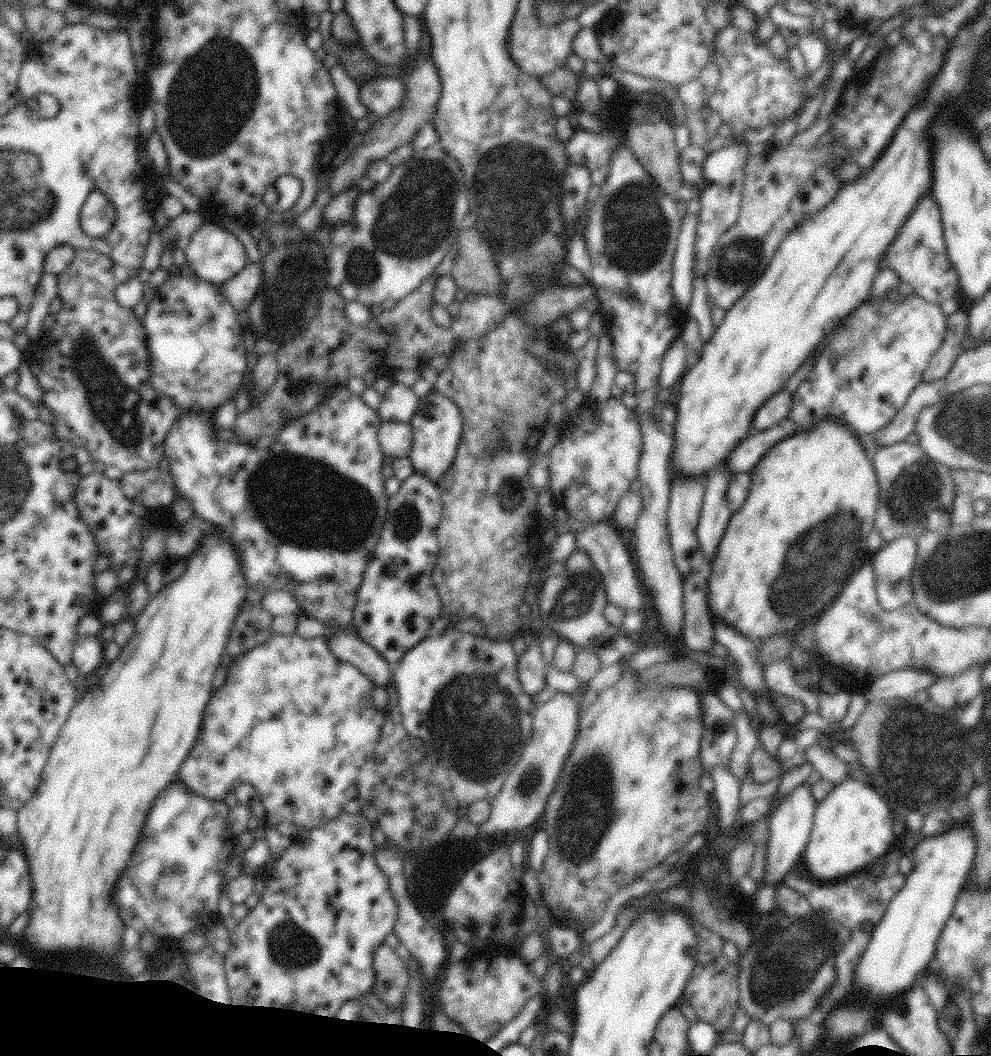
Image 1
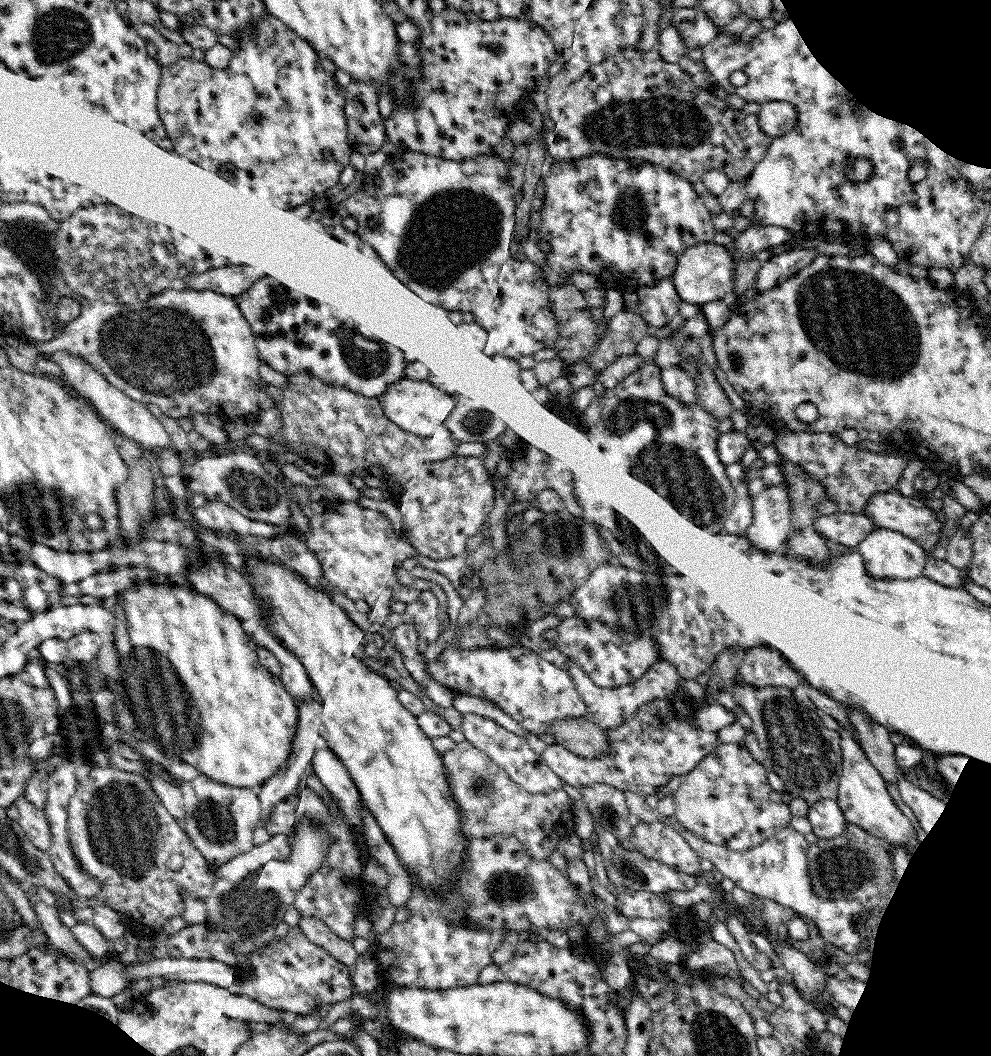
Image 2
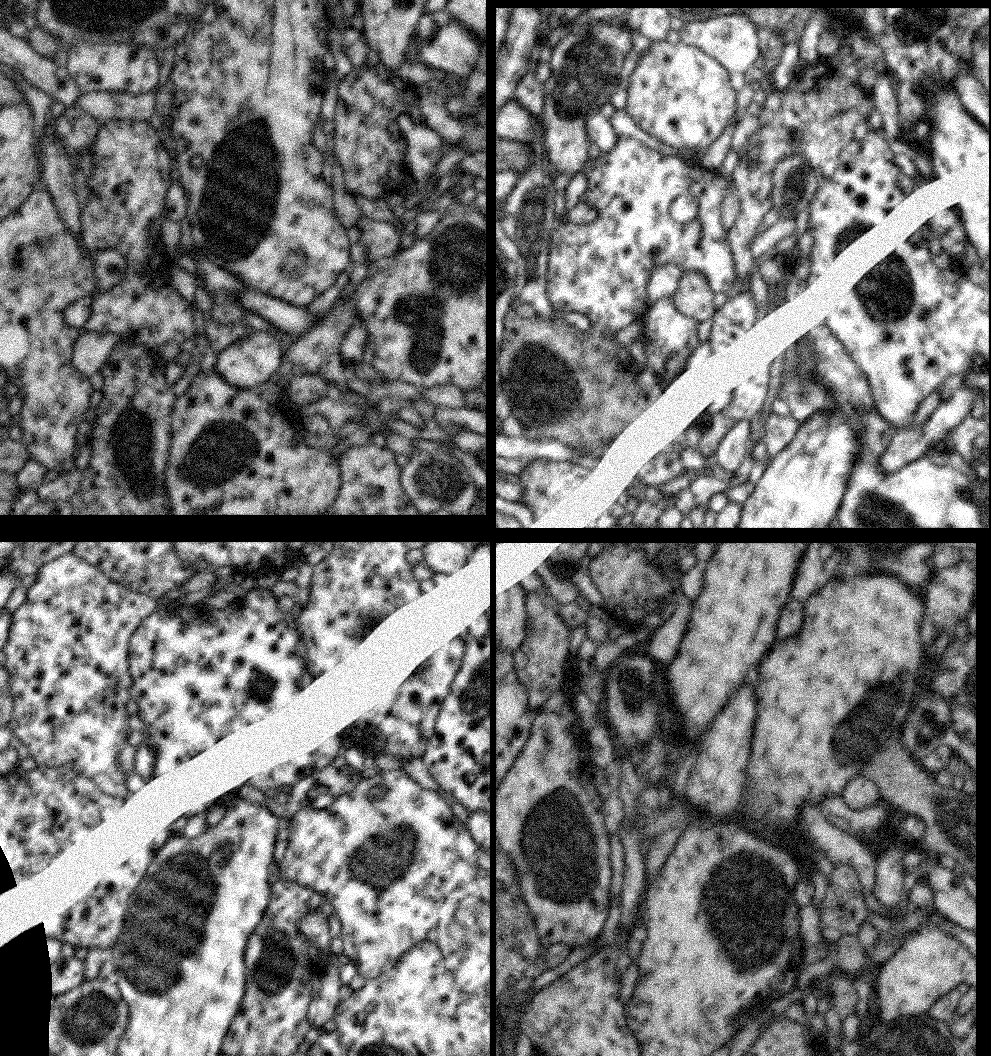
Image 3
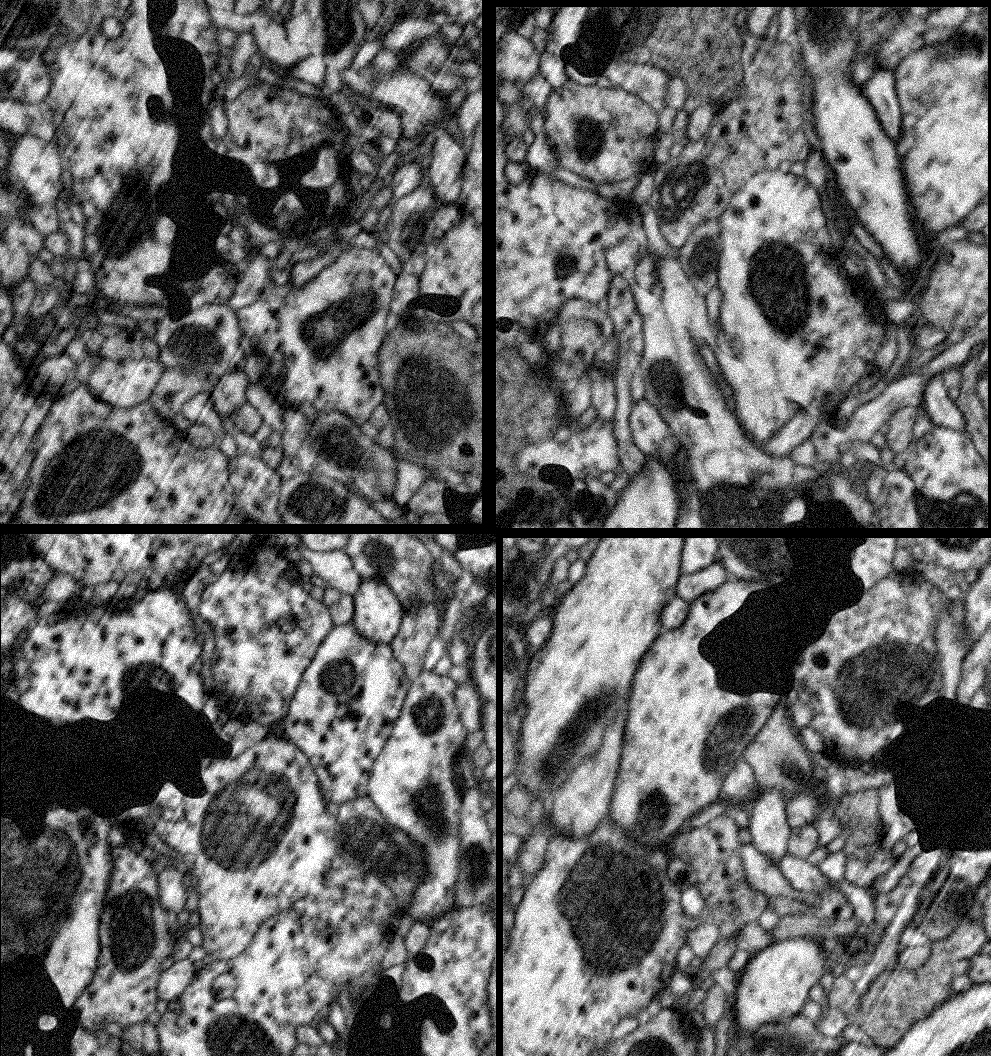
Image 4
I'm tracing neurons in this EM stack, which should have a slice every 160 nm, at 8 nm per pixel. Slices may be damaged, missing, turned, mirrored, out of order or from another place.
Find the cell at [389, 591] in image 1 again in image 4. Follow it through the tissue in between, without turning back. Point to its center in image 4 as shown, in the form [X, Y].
[340, 739]

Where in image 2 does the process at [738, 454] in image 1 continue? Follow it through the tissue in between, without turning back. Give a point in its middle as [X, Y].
[401, 778]

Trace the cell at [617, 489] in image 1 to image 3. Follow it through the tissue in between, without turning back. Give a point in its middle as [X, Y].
[631, 588]

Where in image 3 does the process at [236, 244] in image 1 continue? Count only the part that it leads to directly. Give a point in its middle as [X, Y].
[247, 364]

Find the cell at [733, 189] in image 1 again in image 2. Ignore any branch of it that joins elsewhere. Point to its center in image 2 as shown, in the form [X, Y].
[513, 753]

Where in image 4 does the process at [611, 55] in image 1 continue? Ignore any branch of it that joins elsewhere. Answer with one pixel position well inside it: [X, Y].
[601, 134]

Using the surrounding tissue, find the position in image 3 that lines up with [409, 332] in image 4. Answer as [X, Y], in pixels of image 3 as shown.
[523, 327]

